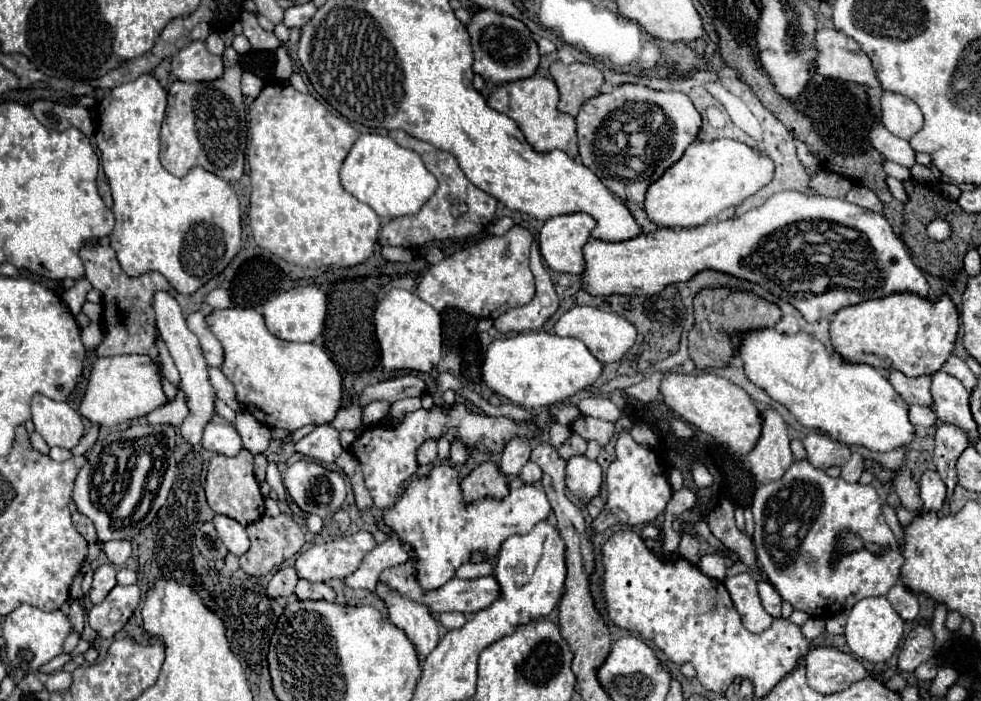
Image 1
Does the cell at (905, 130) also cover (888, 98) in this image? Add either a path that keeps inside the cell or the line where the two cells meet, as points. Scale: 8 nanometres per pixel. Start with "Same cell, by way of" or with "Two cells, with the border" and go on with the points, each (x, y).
Same cell, by way of (905, 113)

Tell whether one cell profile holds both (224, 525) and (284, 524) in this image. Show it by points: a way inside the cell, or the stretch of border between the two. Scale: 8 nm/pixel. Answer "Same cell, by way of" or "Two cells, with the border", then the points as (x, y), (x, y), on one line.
Two cells, with the border (239, 556), (243, 555), (243, 553), (246, 553), (250, 547), (250, 541), (247, 535), (246, 528)

